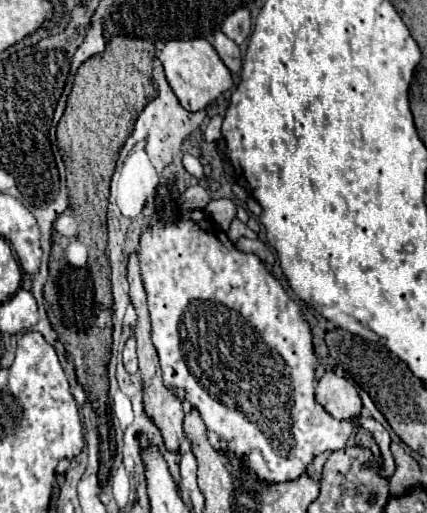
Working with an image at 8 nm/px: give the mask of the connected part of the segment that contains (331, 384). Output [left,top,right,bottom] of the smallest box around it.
[316,371,362,419]

